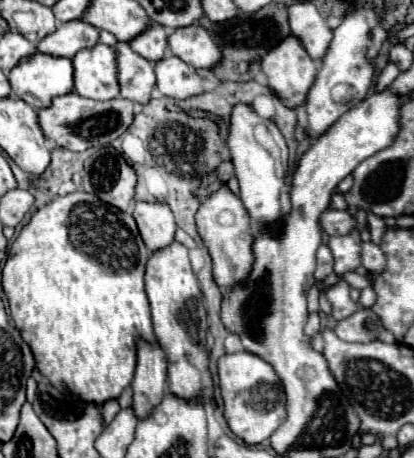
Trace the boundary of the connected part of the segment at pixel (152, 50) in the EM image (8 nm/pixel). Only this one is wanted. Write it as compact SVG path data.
M151 22L139 36L135 36L129 42L129 46L137 54L141 54L143 58L147 58L151 62L157 62L157 60L161 60L165 56L165 50L167 50L167 34L165 34L165 30L163 30L161 24Z

